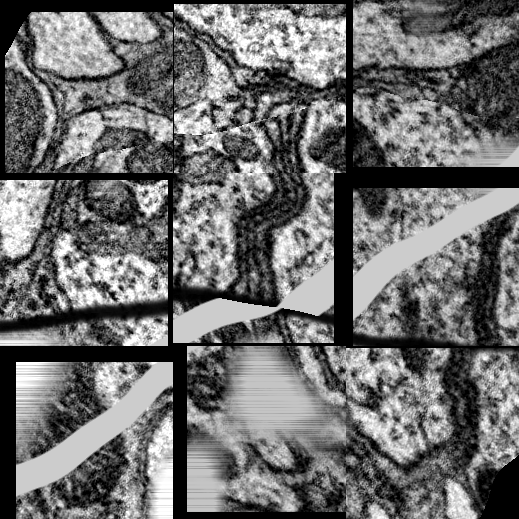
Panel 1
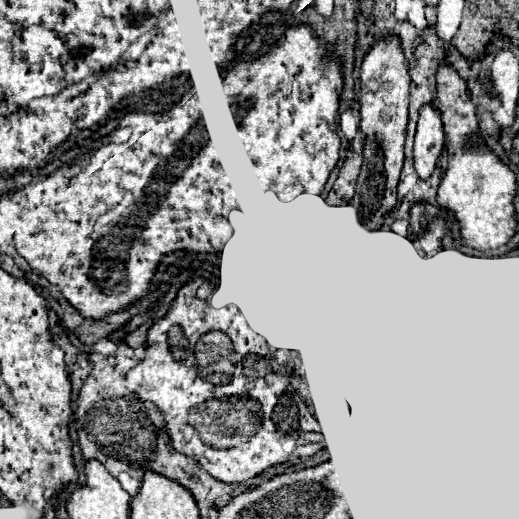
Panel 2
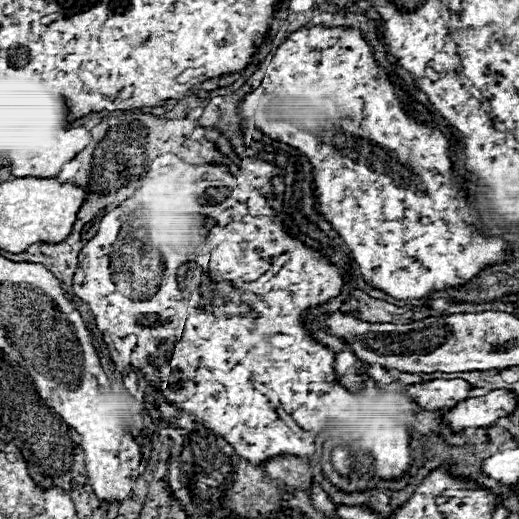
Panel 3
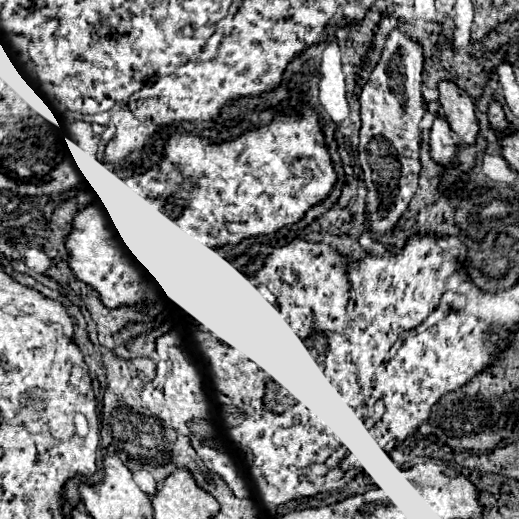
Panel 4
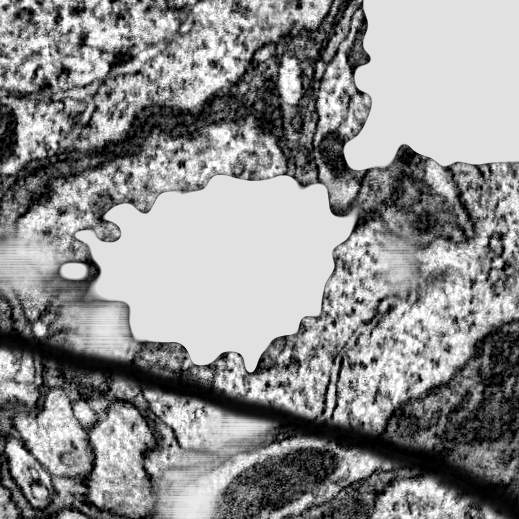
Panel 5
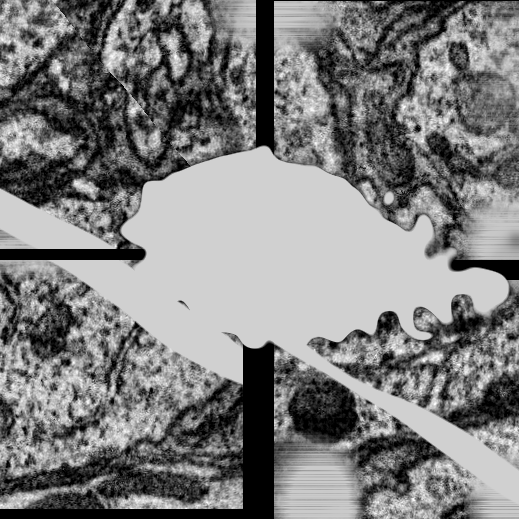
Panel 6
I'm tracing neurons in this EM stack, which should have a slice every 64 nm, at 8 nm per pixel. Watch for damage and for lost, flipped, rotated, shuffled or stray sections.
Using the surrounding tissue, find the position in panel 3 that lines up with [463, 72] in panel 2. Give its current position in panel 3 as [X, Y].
[497, 421]

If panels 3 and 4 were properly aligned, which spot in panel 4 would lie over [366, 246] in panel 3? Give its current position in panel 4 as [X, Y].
[271, 219]

